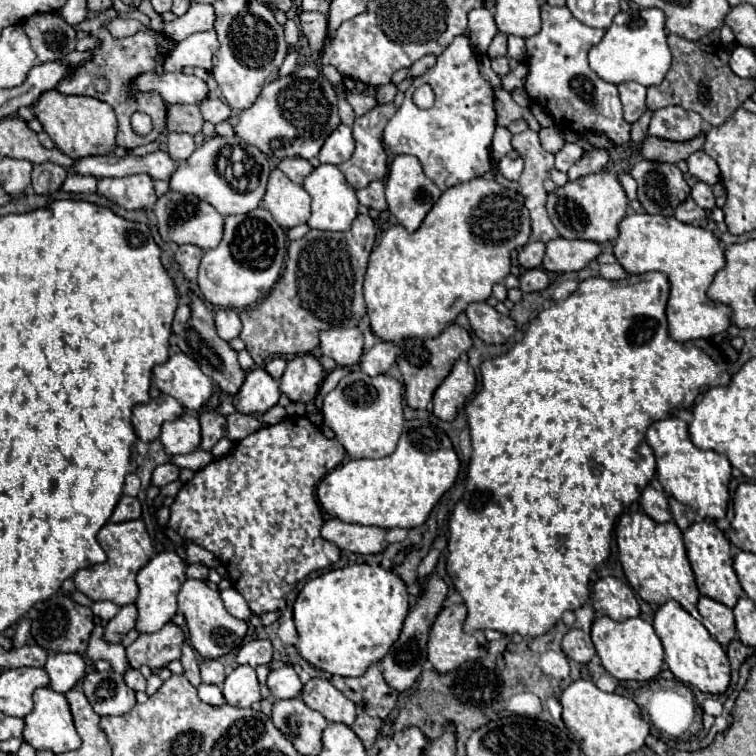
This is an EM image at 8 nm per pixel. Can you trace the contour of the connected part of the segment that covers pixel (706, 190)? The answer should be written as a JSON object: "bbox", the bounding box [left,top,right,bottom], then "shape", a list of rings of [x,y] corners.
{"bbox":[692,182,716,210],"shape":[[[696,182],[696,184],[692,186],[692,200],[694,200],[700,208],[704,208],[704,210],[712,210],[712,208],[716,206],[712,188],[710,188],[708,184],[704,184],[704,182]]]}

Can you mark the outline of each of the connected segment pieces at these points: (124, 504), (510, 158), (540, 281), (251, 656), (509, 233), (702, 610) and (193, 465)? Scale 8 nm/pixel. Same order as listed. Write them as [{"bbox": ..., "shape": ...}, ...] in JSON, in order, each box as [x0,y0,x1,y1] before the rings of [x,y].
[{"bbox":[110,496,142,522],"shape":[[[122,496],[120,502],[116,504],[110,522],[126,522],[126,520],[136,520],[142,514],[142,506],[138,502],[138,498],[132,496]]]},{"bbox":[500,150,524,180],"shape":[[[510,150],[504,158],[500,158],[500,172],[508,178],[508,180],[518,180],[524,168],[524,158],[520,156],[520,152]]]},{"bbox":[520,274,548,294],"shape":[[[522,274],[520,276],[520,290],[524,294],[528,292],[540,292],[548,286],[548,276],[546,274]]]},{"bbox":[236,640,272,668],"shape":[[[252,640],[244,644],[236,656],[238,664],[248,664],[252,668],[260,664],[270,664],[272,662],[272,644],[270,640]]]},{"bbox":[364,174,532,342],"shape":[[[484,174],[484,176],[478,176],[478,178],[472,178],[470,182],[466,184],[458,184],[454,188],[448,188],[446,192],[442,192],[442,196],[438,198],[438,202],[432,206],[432,210],[428,212],[428,216],[424,218],[422,226],[416,230],[416,232],[408,232],[404,226],[396,224],[396,226],[390,226],[378,248],[370,254],[370,266],[366,270],[366,276],[364,276],[364,300],[366,300],[366,308],[368,308],[368,318],[370,318],[370,324],[372,324],[372,330],[376,336],[380,336],[382,340],[386,342],[400,342],[402,338],[434,338],[438,336],[448,324],[452,324],[456,320],[456,316],[460,312],[466,310],[466,306],[470,302],[484,302],[488,300],[488,296],[492,294],[492,284],[498,284],[498,282],[504,282],[504,278],[510,274],[510,266],[512,266],[512,260],[510,260],[510,254],[512,250],[518,250],[518,248],[524,248],[526,242],[530,240],[532,236],[532,226],[530,226],[530,212],[528,208],[524,206],[524,196],[510,190],[510,188],[504,188],[502,184],[496,182],[494,176],[490,174]]]},{"bbox":[698,596,736,646],"shape":[[[702,596],[698,600],[698,612],[702,617],[702,624],[720,644],[726,646],[734,640],[734,636],[736,636],[734,614],[728,606]]]},{"bbox":[172,448,214,470],"shape":[[[202,448],[194,450],[192,454],[184,454],[184,456],[172,456],[172,462],[178,464],[180,468],[190,468],[190,470],[200,470],[204,468],[206,464],[210,464],[214,460],[214,456]]]}]

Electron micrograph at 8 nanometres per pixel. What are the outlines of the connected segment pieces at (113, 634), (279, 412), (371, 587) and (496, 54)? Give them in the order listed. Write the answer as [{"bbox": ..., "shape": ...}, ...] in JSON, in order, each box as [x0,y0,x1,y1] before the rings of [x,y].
[{"bbox":[104,604,138,642],"shape":[[[126,604],[120,608],[120,612],[108,622],[104,636],[108,642],[120,642],[134,626],[136,626],[136,618],[138,618],[138,608],[136,604]]]},{"bbox":[262,404,286,424],"shape":[[[279,404],[272,407],[276,409],[270,409],[267,411],[267,416],[262,416],[262,424],[278,424],[278,422],[282,422],[284,420],[284,416],[286,416],[286,410],[282,408]]]},{"bbox":[294,564,410,676],"shape":[[[352,564],[328,570],[308,580],[294,602],[294,622],[300,638],[296,646],[298,654],[318,670],[338,676],[362,676],[362,672],[366,672],[370,664],[380,662],[390,646],[398,640],[408,610],[410,604],[406,584],[392,570],[384,570],[378,564]]]},{"bbox":[486,32,506,58],"shape":[[[498,32],[486,52],[490,58],[500,58],[500,56],[506,56],[506,34]]]}]

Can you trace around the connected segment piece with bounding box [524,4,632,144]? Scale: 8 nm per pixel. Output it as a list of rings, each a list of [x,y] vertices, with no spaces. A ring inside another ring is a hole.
[[[542,6],[542,30],[536,36],[526,38],[528,56],[526,62],[530,66],[530,74],[526,78],[524,90],[530,100],[544,108],[558,128],[572,130],[576,134],[602,132],[614,144],[630,142],[630,124],[622,116],[622,102],[618,94],[618,86],[604,82],[598,74],[588,66],[588,52],[594,44],[598,44],[604,36],[604,30],[590,28],[578,22],[566,6],[554,8]]]

